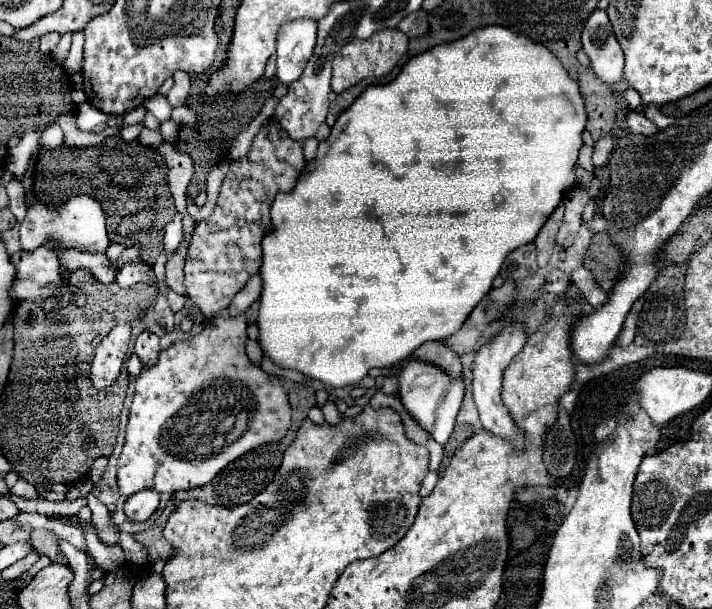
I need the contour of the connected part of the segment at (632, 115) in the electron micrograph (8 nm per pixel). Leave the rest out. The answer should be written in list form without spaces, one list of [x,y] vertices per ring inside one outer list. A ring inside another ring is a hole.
[[[628,112],[626,114],[626,122],[628,122],[628,128],[634,132],[634,134],[644,134],[644,136],[652,136],[658,132],[658,128],[642,114],[642,112]]]

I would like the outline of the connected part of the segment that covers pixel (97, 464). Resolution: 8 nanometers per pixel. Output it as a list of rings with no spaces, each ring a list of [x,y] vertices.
[[[100,457],[93,463],[89,472],[89,477],[94,484],[96,484],[98,480],[100,480],[107,465],[108,465],[107,457]]]

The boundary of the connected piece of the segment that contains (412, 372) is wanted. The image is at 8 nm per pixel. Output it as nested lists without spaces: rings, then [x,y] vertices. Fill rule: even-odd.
[[[408,360],[402,368],[402,372],[398,374],[398,382],[400,382],[400,398],[402,398],[404,406],[408,408],[408,412],[418,420],[418,424],[424,430],[428,430],[432,434],[432,438],[440,446],[444,446],[454,430],[456,414],[458,414],[460,404],[462,404],[462,396],[464,396],[462,378],[454,380],[432,364]]]

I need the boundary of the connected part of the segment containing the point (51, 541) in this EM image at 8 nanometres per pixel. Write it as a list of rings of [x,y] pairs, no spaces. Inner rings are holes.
[[[34,530],[30,534],[30,542],[42,556],[48,556],[52,562],[60,562],[64,558],[64,554],[58,550],[58,536],[50,530]]]

